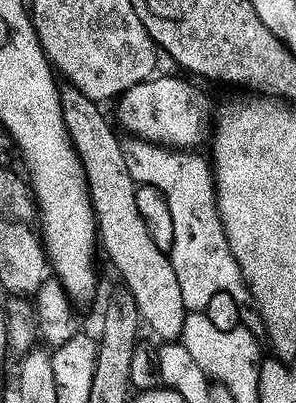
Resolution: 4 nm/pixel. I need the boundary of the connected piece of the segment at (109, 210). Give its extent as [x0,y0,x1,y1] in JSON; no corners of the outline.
[59,83,187,342]

